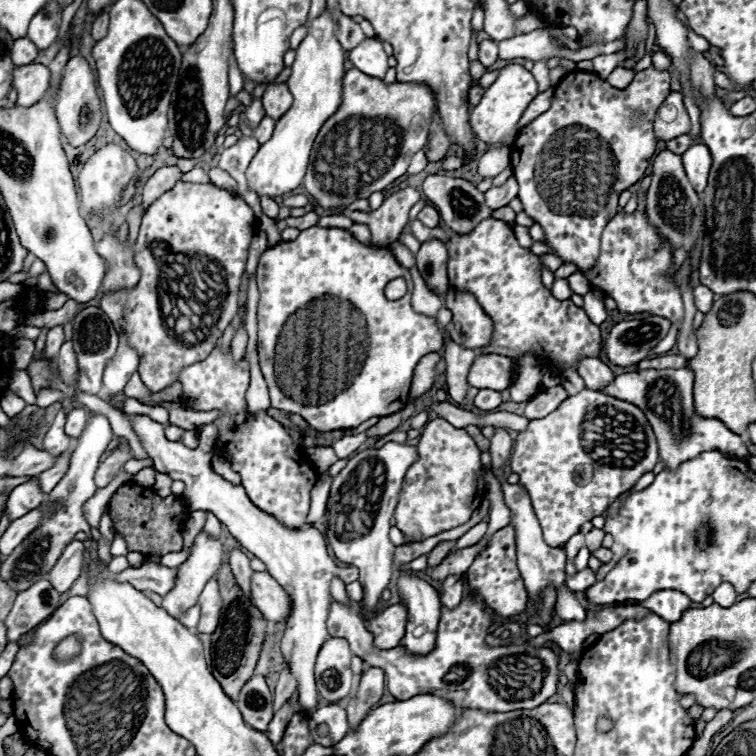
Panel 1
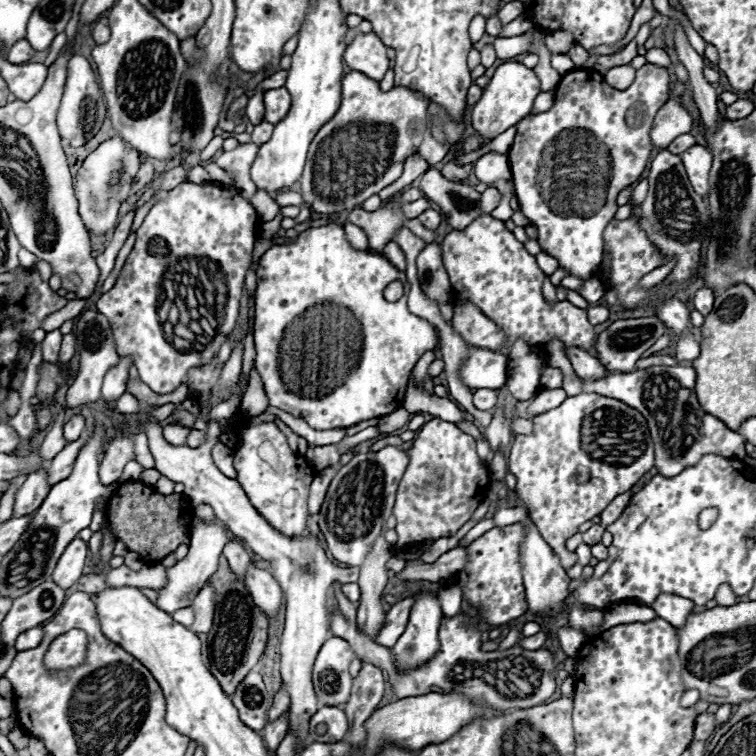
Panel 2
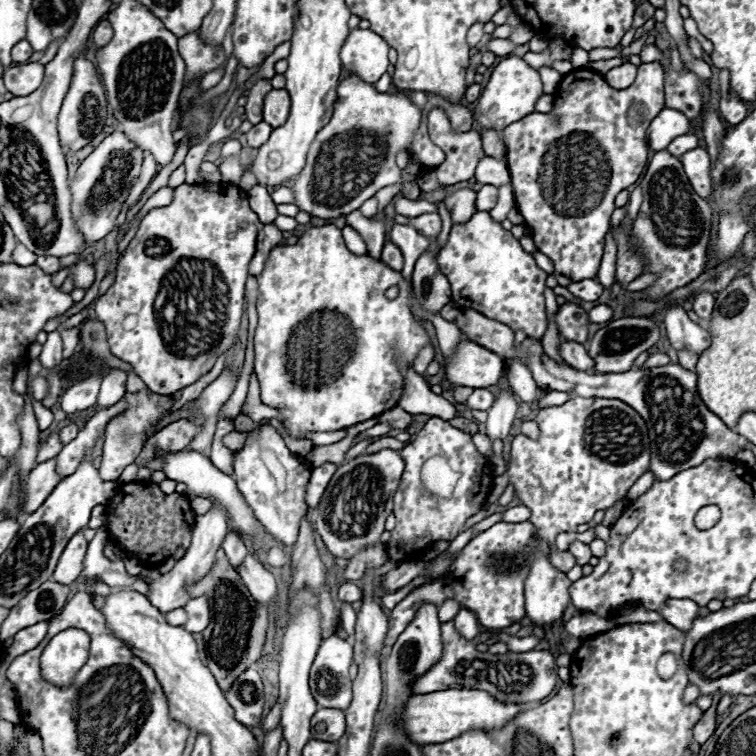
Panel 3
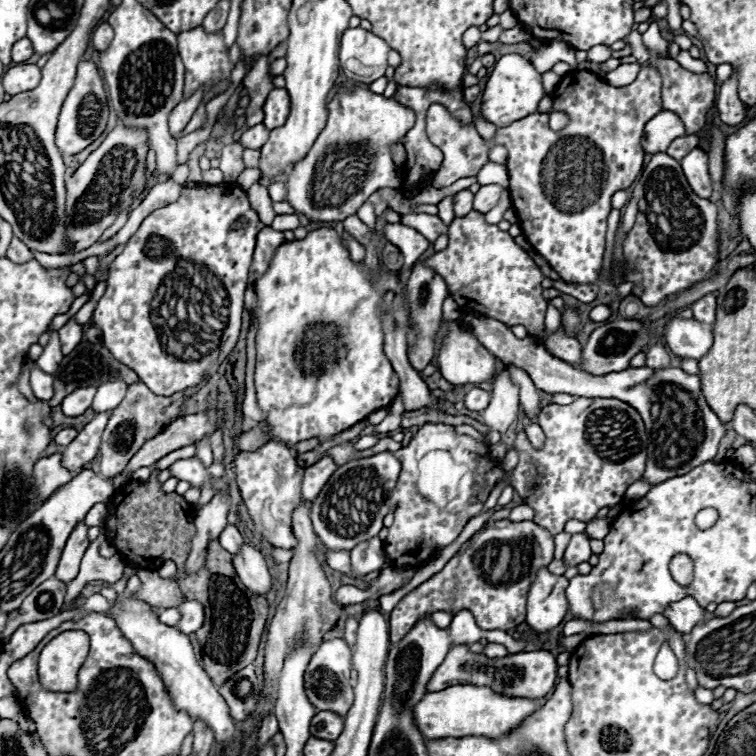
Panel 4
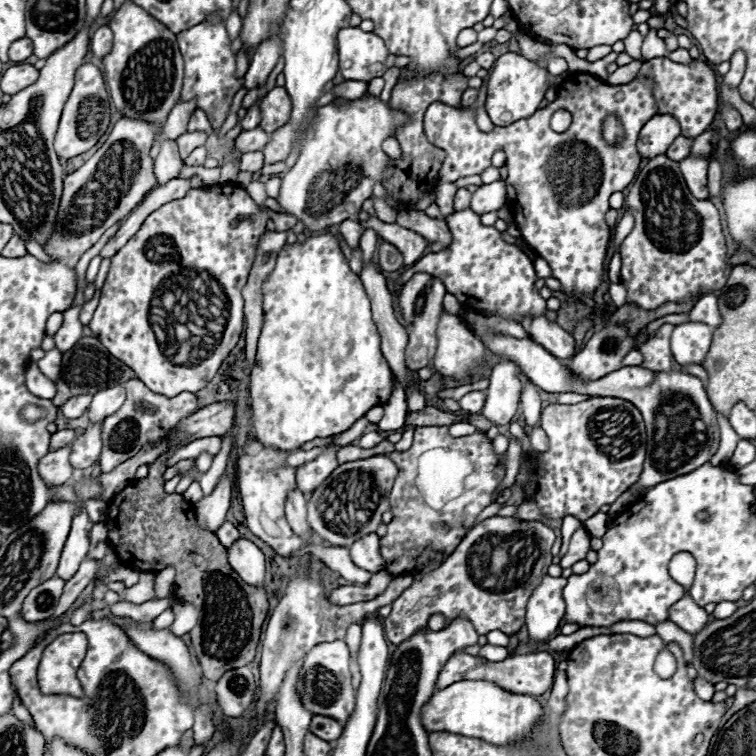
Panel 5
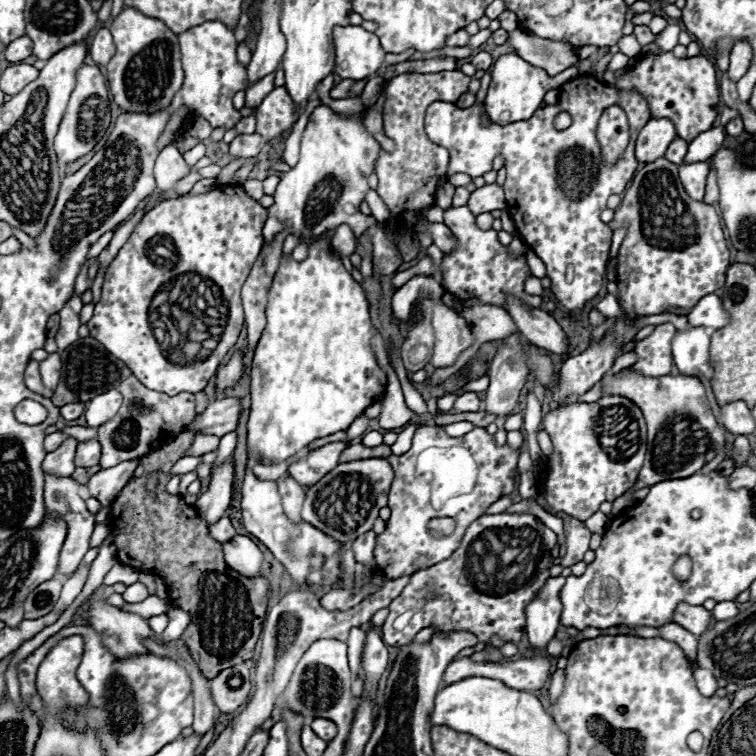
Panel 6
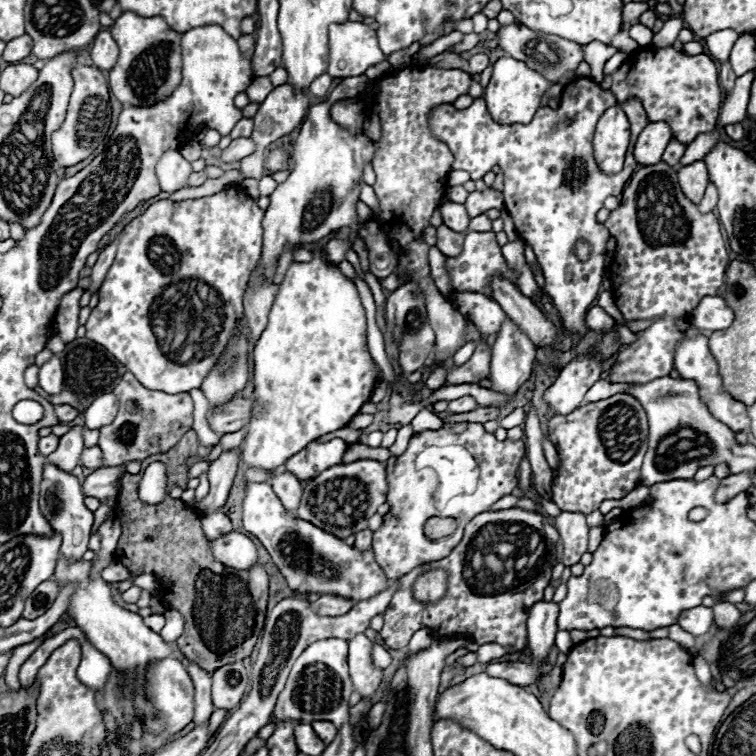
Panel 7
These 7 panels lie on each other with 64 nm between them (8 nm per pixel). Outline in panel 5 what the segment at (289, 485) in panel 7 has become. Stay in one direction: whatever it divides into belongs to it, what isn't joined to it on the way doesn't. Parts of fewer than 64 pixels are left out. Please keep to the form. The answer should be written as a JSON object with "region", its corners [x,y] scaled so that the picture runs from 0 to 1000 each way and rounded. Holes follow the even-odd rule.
{"region":[[[386,648],[378,664],[378,685],[386,701],[410,717],[410,693],[405,688],[405,656],[397,648]]]}

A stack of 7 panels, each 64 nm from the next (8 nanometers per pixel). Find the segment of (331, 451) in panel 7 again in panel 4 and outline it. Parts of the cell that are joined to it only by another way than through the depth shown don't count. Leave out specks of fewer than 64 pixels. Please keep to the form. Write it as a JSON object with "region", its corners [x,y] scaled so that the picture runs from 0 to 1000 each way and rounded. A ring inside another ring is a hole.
{"region":[[[426,606],[423,611],[405,619],[402,638],[399,638],[399,656],[405,664],[418,661],[418,656],[423,653],[423,648],[434,638],[434,632],[444,624],[444,619],[447,616],[439,611],[439,606]]]}

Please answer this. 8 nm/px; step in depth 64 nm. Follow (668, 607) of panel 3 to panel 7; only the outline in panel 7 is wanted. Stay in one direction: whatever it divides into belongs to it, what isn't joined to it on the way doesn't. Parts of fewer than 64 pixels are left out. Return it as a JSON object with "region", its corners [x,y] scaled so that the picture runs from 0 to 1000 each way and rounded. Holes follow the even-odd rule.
{"region":[[[921,802],[913,807],[902,807],[897,815],[897,825],[910,833],[918,841],[929,841],[939,833],[939,828],[944,825],[944,812],[942,804],[934,802]]]}

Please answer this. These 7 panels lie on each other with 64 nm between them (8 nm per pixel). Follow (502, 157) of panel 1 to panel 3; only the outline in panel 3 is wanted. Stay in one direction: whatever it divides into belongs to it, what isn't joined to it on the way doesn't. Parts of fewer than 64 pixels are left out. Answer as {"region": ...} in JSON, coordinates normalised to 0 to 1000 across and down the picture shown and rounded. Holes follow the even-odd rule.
{"region":[[[640,206],[630,222],[630,241],[651,243],[651,246],[664,246],[664,243],[675,241],[675,228],[672,228],[669,212]]]}

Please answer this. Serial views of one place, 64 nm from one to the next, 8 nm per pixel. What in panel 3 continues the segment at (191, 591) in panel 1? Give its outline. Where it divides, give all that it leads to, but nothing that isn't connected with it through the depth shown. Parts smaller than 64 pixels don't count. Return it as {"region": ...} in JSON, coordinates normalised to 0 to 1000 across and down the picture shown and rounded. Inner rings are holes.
{"region":[[[280,669],[280,675],[270,683],[259,683],[259,693],[254,701],[254,720],[246,728],[246,735],[241,741],[235,741],[222,759],[201,759],[198,786],[196,786],[196,794],[201,796],[201,802],[206,802],[212,810],[225,810],[225,807],[246,802],[246,796],[249,796],[246,778],[257,770],[265,770],[280,754],[283,741],[286,741],[286,730],[294,722],[302,704],[304,701],[299,693],[299,680],[288,669]]]}

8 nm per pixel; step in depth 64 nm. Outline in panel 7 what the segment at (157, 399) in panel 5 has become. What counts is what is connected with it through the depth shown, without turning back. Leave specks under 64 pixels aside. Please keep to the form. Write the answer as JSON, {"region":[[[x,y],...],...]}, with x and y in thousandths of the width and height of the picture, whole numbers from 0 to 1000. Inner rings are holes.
{"region":[[[172,492],[151,513],[159,526],[159,542],[148,561],[132,566],[132,593],[138,598],[138,616],[159,616],[175,608],[190,608],[201,601],[225,595],[241,574],[254,566],[254,526],[249,519],[220,521],[190,513]]]}

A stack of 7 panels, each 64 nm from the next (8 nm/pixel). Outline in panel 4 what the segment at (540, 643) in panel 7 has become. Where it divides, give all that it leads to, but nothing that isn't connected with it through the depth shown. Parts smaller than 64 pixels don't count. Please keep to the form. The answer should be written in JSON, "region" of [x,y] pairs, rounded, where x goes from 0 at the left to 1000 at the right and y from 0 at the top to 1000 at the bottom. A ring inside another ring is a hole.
{"region":[[[714,751],[706,770],[698,780],[698,802],[696,802],[696,823],[709,836],[725,836],[738,828],[751,807],[749,780],[751,765],[735,762],[725,757],[725,751]]]}

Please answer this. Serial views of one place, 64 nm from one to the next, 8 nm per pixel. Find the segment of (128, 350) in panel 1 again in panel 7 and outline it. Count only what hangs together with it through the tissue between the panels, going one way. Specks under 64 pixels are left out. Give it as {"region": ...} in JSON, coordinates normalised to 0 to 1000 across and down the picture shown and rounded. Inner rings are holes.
{"region":[[[148,519],[135,521],[111,545],[114,566],[143,563],[143,558],[148,558],[148,553],[153,553],[153,548],[156,548],[156,524],[148,521]]]}

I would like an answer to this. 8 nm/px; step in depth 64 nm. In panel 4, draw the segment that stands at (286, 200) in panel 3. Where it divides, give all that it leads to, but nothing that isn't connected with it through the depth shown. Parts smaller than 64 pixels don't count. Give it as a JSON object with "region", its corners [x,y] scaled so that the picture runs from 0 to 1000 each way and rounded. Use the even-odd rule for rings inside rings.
{"region":[[[360,241],[354,246],[354,251],[357,251],[357,262],[362,267],[376,267],[378,265],[378,246],[376,246],[376,241]]]}

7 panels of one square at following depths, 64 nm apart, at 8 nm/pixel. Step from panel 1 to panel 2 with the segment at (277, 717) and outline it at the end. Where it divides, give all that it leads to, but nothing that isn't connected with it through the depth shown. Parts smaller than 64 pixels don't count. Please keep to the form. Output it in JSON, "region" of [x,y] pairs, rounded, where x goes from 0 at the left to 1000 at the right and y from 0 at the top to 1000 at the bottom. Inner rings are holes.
{"region":[[[378,942],[370,950],[365,950],[362,955],[352,958],[352,963],[347,966],[347,974],[349,974],[357,995],[365,995],[373,976],[378,974],[378,968],[381,968],[381,944]]]}

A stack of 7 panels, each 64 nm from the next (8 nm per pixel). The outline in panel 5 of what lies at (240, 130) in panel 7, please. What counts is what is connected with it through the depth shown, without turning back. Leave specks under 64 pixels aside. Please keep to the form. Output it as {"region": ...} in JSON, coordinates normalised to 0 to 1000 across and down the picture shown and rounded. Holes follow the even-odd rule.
{"region":[[[339,132],[331,143],[328,143],[328,151],[317,159],[317,164],[320,164],[320,169],[323,172],[333,172],[333,167],[341,167],[344,164],[344,132]]]}

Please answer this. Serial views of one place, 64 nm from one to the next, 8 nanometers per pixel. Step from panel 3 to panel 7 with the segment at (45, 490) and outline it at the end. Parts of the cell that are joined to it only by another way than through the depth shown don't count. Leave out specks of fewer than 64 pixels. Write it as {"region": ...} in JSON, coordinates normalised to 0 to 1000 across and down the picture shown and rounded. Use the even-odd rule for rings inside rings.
{"region":[[[98,563],[90,574],[85,574],[79,579],[79,587],[77,587],[74,598],[69,598],[61,606],[63,614],[71,614],[71,616],[77,616],[85,624],[95,624],[101,619],[101,614],[103,614],[108,593],[111,593],[106,571],[108,571],[108,563]]]}

